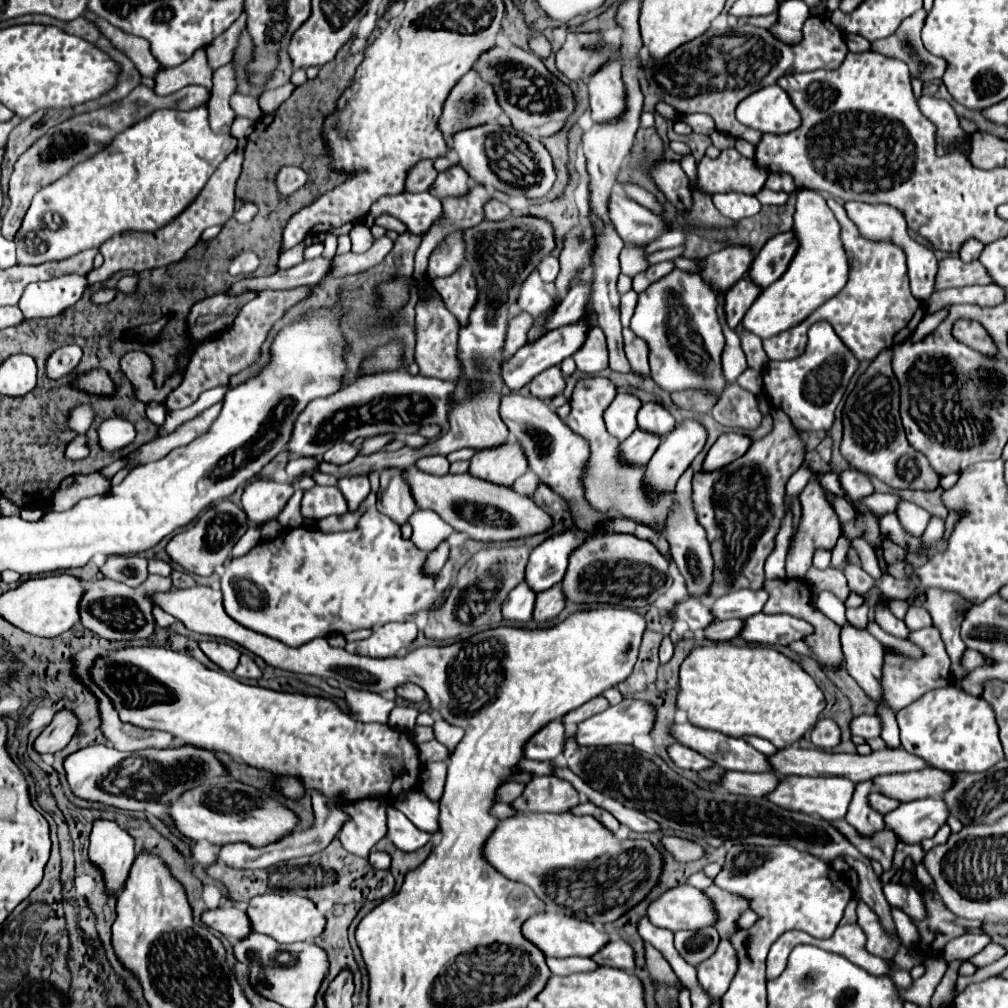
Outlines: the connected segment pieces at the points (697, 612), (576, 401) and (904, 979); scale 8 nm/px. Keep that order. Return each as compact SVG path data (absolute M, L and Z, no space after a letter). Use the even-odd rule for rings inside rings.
M688 598L684 604L680 604L674 612L672 612L674 618L684 618L690 626L692 632L700 630L708 626L712 621L715 620L713 614L711 613L710 606L702 604L700 600L696 598Z
M602 376L594 378L582 378L572 394L570 400L570 414L564 418L564 424L582 436L590 444L590 458L584 466L584 496L588 496L588 504L594 508L600 508L600 512L608 512L610 516L622 516L632 518L644 526L650 526L658 532L662 532L666 518L674 504L674 494L668 492L668 496L660 496L660 500L650 502L648 496L644 496L644 466L628 464L620 458L620 440L610 436L604 424L604 410L616 396L616 386ZM654 510L654 516L652 516Z
M896 964L892 966L892 980L894 980L894 984L896 984L898 988L908 988L908 986L912 984L912 978L910 978L910 974L908 974L906 970L900 970L900 968L896 968Z

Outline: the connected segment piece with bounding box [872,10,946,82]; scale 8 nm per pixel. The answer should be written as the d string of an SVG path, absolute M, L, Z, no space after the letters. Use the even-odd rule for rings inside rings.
M920 10L914 16L906 18L896 34L884 40L872 42L872 50L878 50L884 56L892 56L904 60L914 76L922 82L936 82L942 78L946 70L946 62L934 54L930 54L920 40L920 30L924 26L926 12Z

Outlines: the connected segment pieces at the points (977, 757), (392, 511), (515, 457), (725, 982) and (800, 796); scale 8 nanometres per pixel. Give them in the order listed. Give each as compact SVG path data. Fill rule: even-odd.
M950 682L948 688L936 688L936 692L920 696L916 704L908 704L908 708L896 712L896 720L902 748L920 756L932 768L946 772L986 772L998 764L1000 758L1004 760L992 706L982 698L964 692L954 682Z
M384 470L380 474L378 512L392 518L398 526L408 522L408 516L416 510L408 484L402 480L402 470Z
M508 442L500 448L476 452L470 460L470 474L492 484L510 486L528 470L528 460L520 446Z
M720 940L716 952L698 970L698 984L710 998L722 998L738 968L736 952L728 940Z
M786 776L778 784L778 788L766 798L774 804L780 804L788 810L798 810L804 814L814 814L824 820L844 818L848 812L848 804L854 794L854 784L844 778L808 778L808 776Z

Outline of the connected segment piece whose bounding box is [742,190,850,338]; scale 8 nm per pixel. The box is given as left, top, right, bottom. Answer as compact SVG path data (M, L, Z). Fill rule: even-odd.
M796 190L796 214L792 232L800 240L800 248L790 262L790 268L774 284L766 286L756 302L746 312L742 324L746 330L760 338L776 336L804 318L808 318L818 306L836 296L848 282L848 256L840 240L840 226L826 206L826 200L816 190Z

